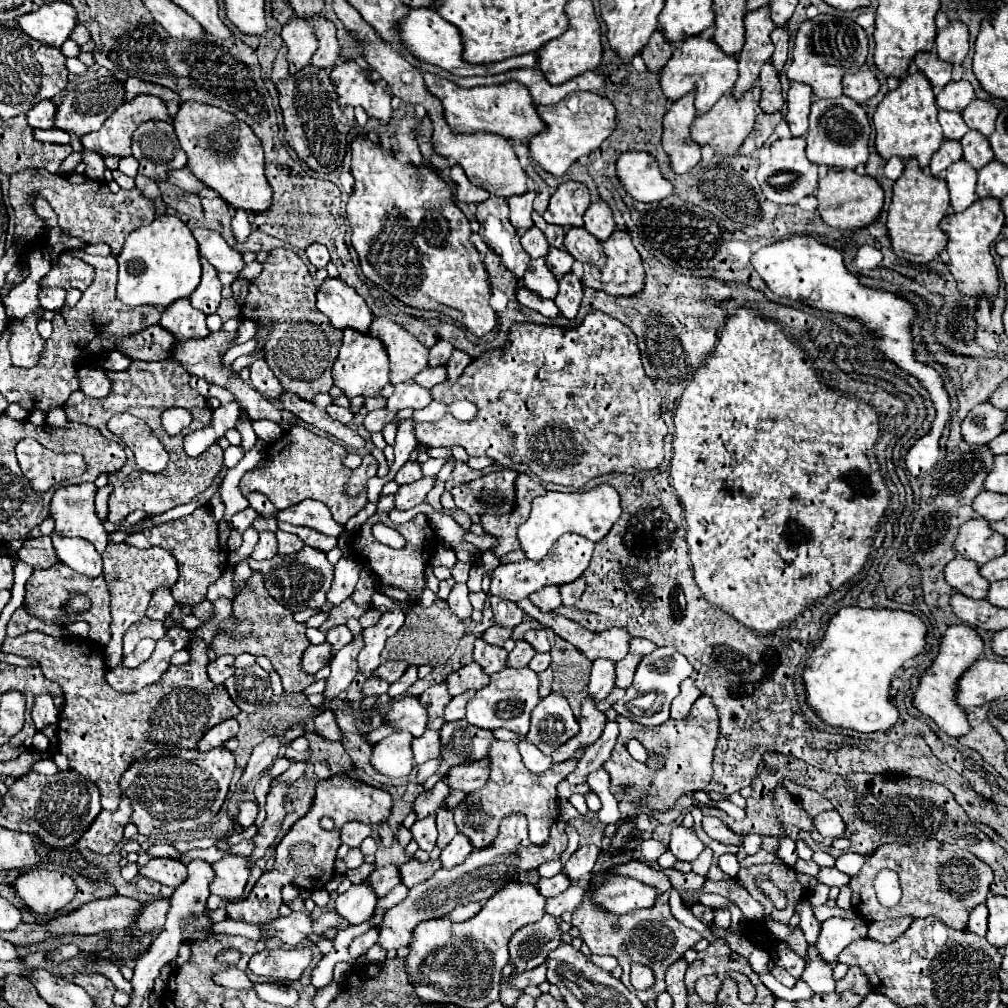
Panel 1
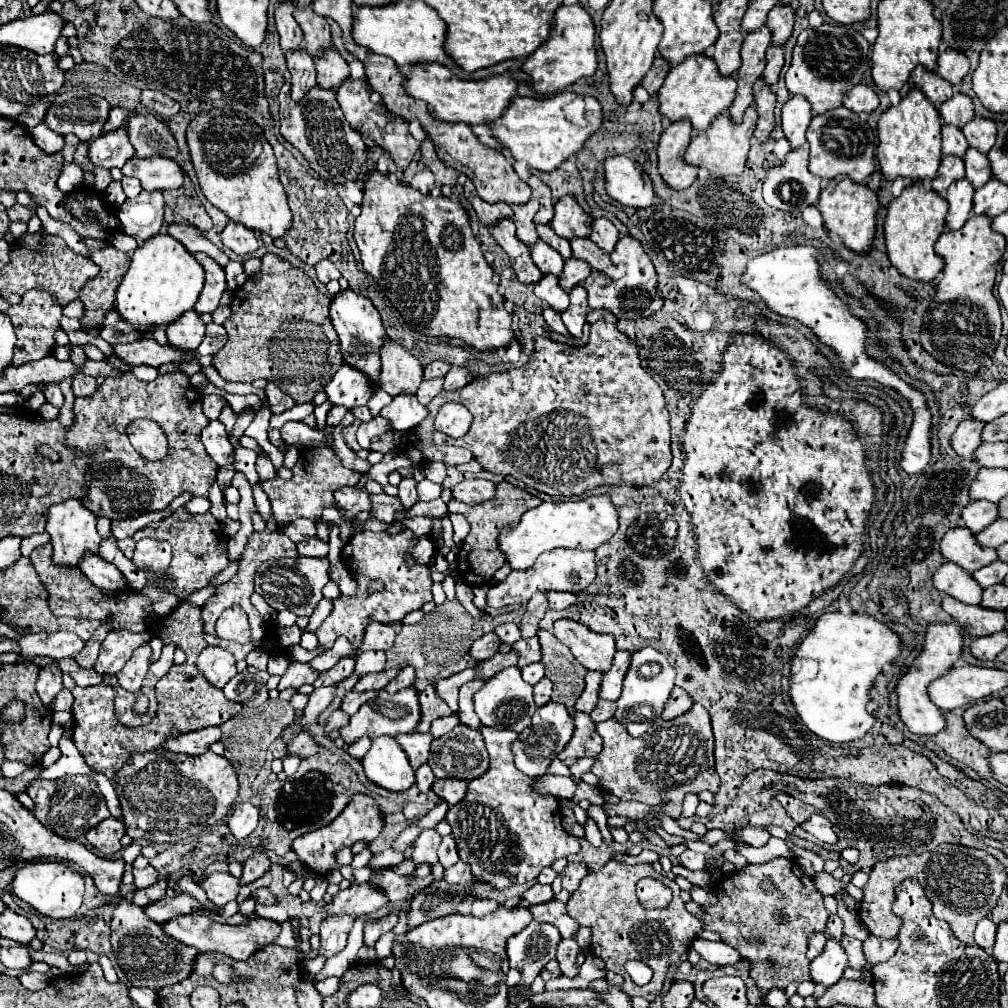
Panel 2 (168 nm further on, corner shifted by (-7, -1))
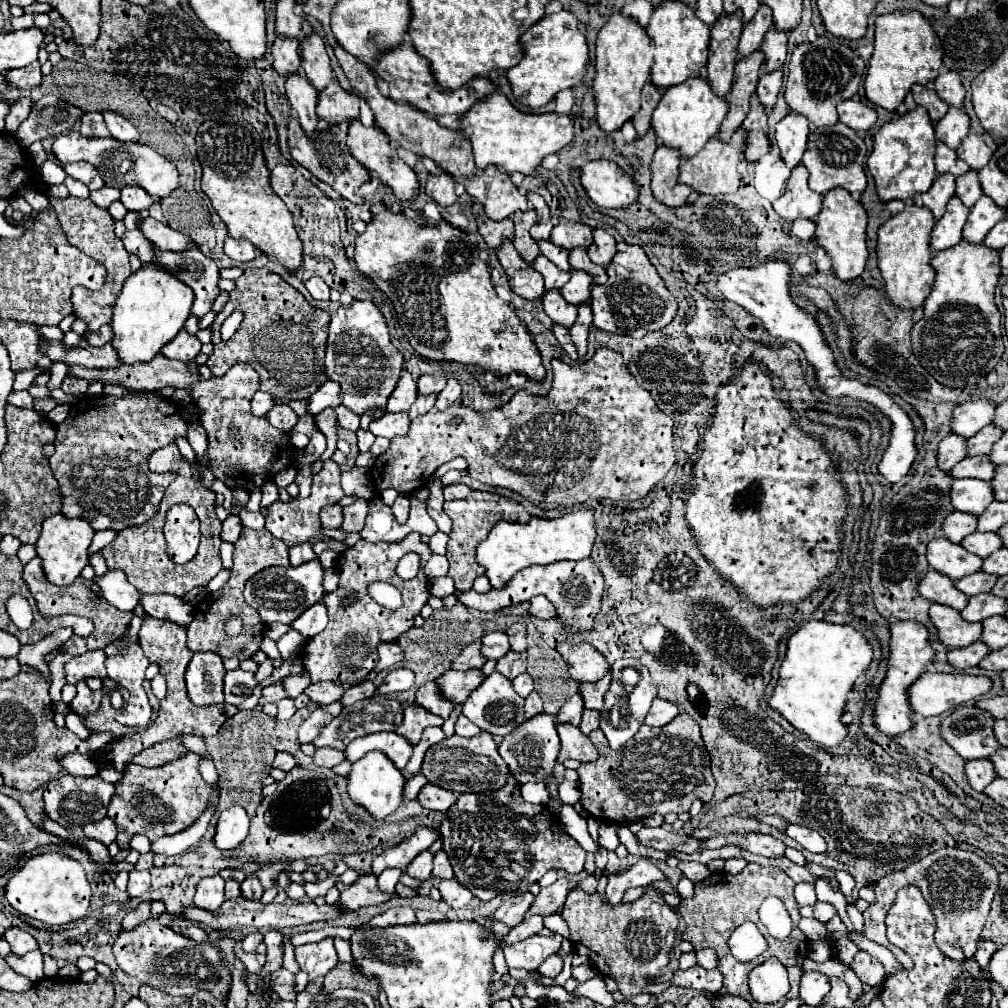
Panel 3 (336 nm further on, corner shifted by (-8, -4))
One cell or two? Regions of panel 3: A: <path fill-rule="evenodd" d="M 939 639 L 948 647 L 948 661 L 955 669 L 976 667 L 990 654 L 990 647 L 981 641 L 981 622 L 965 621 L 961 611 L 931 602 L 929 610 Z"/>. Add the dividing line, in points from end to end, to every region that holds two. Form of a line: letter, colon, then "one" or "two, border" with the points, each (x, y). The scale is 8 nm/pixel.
A: two, border (980, 640), (964, 646), (949, 650)

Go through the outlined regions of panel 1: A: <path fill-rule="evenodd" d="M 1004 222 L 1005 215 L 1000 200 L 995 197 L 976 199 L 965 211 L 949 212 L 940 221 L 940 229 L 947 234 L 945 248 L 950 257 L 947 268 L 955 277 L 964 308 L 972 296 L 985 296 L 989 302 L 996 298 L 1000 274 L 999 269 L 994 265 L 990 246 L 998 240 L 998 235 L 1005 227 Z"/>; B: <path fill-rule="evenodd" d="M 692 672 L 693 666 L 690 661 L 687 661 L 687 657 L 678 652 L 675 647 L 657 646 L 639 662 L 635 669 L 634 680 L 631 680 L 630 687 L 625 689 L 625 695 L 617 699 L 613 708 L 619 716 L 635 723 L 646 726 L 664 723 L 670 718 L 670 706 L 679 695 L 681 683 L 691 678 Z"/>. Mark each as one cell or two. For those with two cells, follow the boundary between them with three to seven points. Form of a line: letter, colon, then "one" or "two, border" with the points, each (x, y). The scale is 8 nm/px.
A: one
B: one

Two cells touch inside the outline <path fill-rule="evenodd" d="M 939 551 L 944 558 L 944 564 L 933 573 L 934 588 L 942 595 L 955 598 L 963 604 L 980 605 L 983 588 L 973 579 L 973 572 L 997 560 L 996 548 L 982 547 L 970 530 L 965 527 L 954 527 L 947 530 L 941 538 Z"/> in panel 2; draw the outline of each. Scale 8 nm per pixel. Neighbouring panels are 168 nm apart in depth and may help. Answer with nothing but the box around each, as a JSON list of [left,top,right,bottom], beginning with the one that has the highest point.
[[939,527,997,575],[933,561,983,605]]

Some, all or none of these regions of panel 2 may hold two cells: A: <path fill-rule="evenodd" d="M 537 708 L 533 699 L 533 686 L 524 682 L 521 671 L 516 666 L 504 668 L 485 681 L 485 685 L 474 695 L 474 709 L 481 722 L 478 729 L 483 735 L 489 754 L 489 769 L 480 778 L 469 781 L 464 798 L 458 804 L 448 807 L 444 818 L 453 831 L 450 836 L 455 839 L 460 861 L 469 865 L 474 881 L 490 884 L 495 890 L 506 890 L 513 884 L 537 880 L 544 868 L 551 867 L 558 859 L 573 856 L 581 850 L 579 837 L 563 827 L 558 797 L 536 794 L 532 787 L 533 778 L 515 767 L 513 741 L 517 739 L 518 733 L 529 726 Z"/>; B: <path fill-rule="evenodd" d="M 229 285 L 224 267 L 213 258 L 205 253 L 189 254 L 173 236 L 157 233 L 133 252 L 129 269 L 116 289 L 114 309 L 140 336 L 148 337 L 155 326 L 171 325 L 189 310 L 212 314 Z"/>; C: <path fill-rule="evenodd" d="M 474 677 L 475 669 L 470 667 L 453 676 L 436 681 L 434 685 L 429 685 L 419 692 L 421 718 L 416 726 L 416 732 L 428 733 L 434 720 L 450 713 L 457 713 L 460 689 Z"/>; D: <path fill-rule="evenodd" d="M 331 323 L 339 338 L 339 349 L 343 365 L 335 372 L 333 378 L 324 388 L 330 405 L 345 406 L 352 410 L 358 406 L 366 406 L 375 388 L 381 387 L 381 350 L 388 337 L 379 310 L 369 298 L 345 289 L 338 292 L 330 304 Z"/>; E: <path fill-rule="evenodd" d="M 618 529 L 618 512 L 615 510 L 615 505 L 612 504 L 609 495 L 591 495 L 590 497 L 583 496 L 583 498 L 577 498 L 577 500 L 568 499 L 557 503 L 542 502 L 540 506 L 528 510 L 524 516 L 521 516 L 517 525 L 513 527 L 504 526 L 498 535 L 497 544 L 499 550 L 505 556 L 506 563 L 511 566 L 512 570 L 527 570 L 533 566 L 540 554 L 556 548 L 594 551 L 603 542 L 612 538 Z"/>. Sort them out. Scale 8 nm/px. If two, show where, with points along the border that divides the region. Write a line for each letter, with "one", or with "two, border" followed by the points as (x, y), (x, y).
A: two, border (481, 725), (496, 729), (510, 729), (517, 733)
B: two, border (194, 255), (194, 259), (202, 268), (204, 277), (202, 288), (193, 307), (194, 309)
C: two, border (434, 685), (436, 695), (451, 712)
D: two, border (343, 364), (346, 363), (362, 371), (375, 387)
E: one

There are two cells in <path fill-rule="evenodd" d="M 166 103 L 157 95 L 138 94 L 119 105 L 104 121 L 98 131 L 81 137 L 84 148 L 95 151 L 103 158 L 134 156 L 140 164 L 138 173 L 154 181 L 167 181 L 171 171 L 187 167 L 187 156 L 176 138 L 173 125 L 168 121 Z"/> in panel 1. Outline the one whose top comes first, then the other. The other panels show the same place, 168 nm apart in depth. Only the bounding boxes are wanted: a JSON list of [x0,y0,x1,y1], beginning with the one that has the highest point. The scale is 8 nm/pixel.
[[81,95,169,158],[131,122,187,182]]

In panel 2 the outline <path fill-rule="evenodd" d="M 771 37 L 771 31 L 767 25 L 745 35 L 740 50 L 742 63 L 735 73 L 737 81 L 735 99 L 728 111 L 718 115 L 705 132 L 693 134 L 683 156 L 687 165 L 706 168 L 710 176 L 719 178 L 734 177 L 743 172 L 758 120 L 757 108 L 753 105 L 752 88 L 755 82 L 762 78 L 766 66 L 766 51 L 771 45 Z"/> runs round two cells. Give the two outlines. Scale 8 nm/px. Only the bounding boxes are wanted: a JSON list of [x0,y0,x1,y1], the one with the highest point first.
[[727,26,771,123],[683,104,757,177]]

